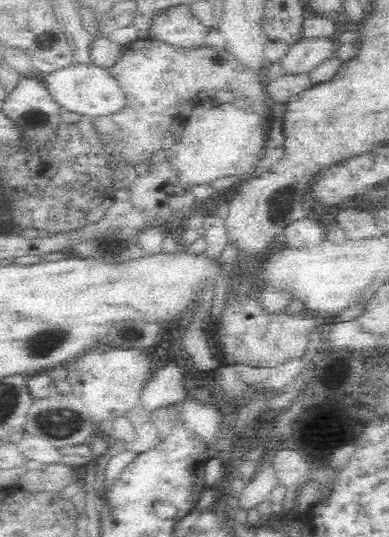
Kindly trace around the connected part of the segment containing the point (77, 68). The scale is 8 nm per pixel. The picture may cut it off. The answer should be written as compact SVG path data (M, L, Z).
M96 64L70 65L53 74L41 77L45 86L53 95L60 108L71 113L77 113L88 118L110 117L120 114L129 105L124 88L118 83L110 71Z

